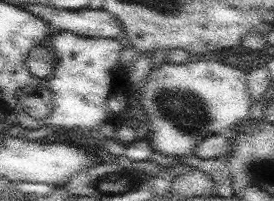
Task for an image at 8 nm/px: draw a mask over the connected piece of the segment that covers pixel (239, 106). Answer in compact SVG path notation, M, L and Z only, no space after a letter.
M200 59L185 64L163 61L159 68L152 68L147 76L145 86L139 91L141 105L147 115L147 124L135 120L135 128L150 137L157 152L163 155L194 155L195 148L209 135L218 134L223 129L234 130L243 120L250 117L249 110L253 105L247 86L247 70L240 68L234 61L210 61Z

